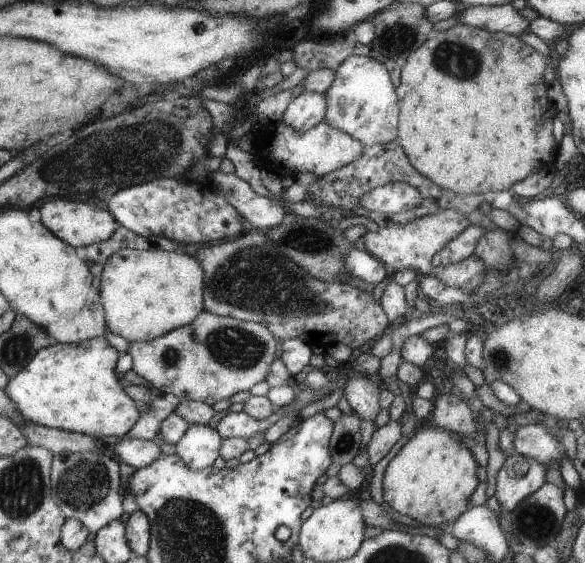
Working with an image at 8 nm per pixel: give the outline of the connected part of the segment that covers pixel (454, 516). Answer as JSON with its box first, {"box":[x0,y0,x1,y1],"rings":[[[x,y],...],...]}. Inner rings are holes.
{"box":[382,425,480,527],"rings":[[[418,425],[410,439],[405,441],[403,446],[398,449],[398,454],[389,462],[384,473],[382,485],[384,501],[387,502],[393,510],[397,510],[397,512],[400,512],[401,514],[406,514],[407,516],[411,516],[411,518],[415,518],[417,522],[421,522],[424,526],[439,527],[449,523],[453,524],[452,522],[455,522],[467,510],[469,497],[473,494],[475,488],[477,488],[480,483],[477,472],[478,464],[475,457],[463,444],[461,444],[461,442],[459,442],[459,440],[457,440],[456,434],[458,433],[453,433],[455,436],[450,436],[450,434],[452,433],[448,430],[442,429],[441,427],[423,428]]]}

